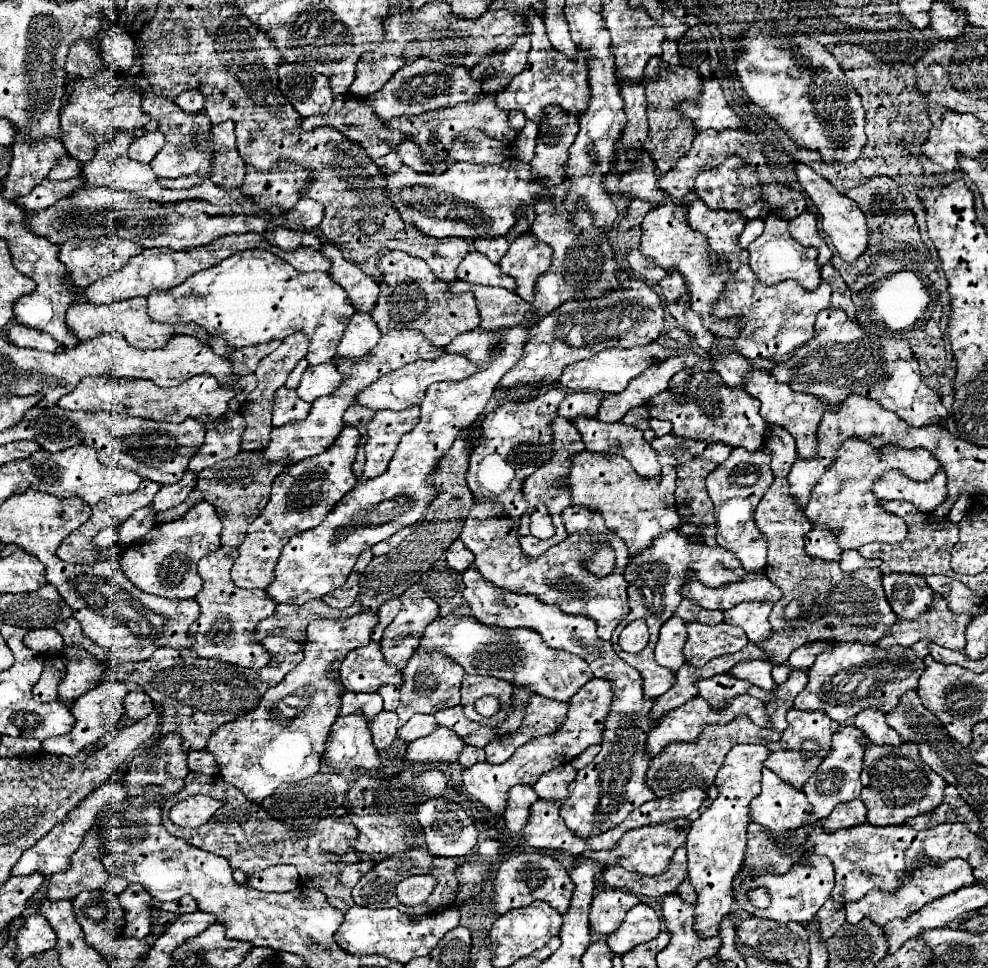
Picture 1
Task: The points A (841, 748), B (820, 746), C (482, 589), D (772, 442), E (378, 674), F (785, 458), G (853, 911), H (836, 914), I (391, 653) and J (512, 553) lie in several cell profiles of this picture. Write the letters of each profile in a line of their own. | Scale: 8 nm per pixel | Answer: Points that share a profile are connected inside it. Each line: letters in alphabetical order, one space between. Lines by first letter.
A
B
C
D F
E
G
H
I
J

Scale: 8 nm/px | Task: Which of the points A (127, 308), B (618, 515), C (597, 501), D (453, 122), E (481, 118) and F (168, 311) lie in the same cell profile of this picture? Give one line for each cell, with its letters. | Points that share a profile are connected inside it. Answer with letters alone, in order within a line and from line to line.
A
B C
D E
F

